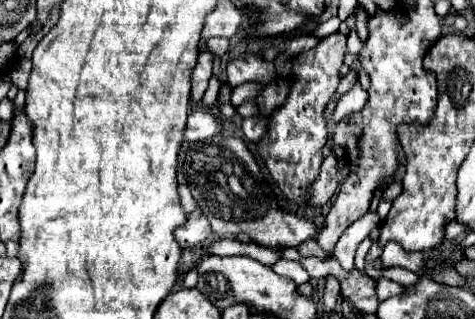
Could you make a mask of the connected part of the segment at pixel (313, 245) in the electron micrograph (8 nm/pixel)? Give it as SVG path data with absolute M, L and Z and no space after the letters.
M311 240L311 242L307 242L307 244L303 244L303 248L297 248L303 256L315 256L315 258L319 258L319 260L323 260L323 262L327 262L327 260L331 260L331 256L315 242L315 240Z

